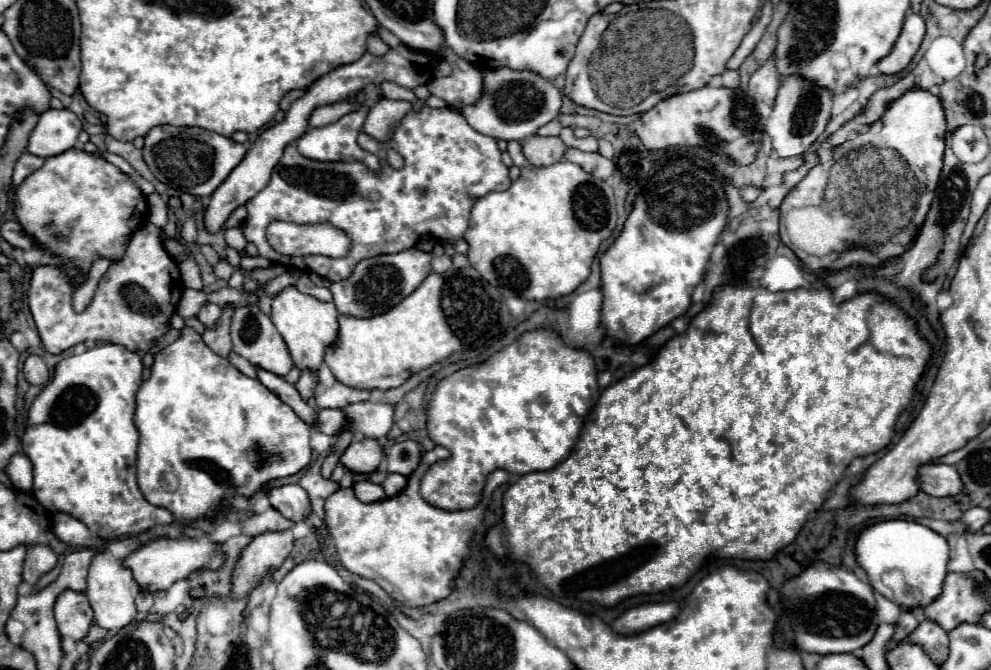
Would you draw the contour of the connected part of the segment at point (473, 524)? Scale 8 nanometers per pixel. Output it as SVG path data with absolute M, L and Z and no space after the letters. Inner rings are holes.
M435 446L421 456L417 470L409 476L403 492L381 502L359 502L353 488L339 488L325 500L325 526L339 548L341 564L363 578L377 582L395 602L421 608L435 604L451 594L451 584L459 576L463 560L469 556L469 544L477 526L485 518L485 510L497 486L505 484L509 474L495 470L487 478L483 500L471 510L445 512L433 508L419 496L419 482L423 474L437 460L449 458L449 450Z

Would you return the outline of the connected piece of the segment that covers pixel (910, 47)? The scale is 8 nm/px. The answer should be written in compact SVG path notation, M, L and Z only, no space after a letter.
M909 12L905 16L905 24L903 24L901 34L895 40L891 52L877 62L877 70L881 74L897 74L897 72L901 72L911 62L915 52L919 50L923 34L925 34L923 18Z

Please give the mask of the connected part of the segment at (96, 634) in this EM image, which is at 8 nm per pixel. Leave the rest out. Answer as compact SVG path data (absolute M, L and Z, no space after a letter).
M93 624L91 628L89 628L89 632L87 632L87 636L81 640L81 642L85 642L87 646L89 644L93 644L93 642L99 642L99 640L105 640L109 636L109 630L105 630L105 628L101 628L101 626L97 626L97 624Z

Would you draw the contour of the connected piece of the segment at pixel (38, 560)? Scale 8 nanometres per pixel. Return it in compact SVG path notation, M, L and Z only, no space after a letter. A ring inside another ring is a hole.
M31 546L27 550L27 558L23 566L23 582L35 584L55 564L57 564L57 554L49 546Z

